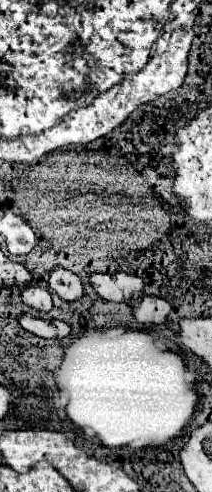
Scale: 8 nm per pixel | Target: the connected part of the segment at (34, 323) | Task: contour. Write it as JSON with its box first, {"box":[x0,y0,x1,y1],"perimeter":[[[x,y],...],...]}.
{"box":[18,314,70,338],"perimeter":[[[22,314],[18,322],[24,330],[42,338],[64,338],[70,334],[70,326],[62,320],[44,320],[44,318],[34,318],[30,314]]]}

